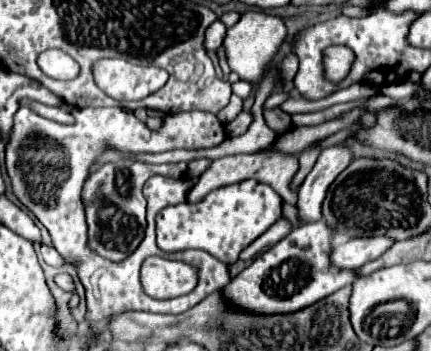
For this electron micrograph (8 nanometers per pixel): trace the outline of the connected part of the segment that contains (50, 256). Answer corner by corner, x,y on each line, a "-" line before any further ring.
42,246
42,258
44,258
44,262
46,262
48,266
56,266
56,268
68,264
68,262
64,260
64,256
58,254
58,250
52,248
52,246

